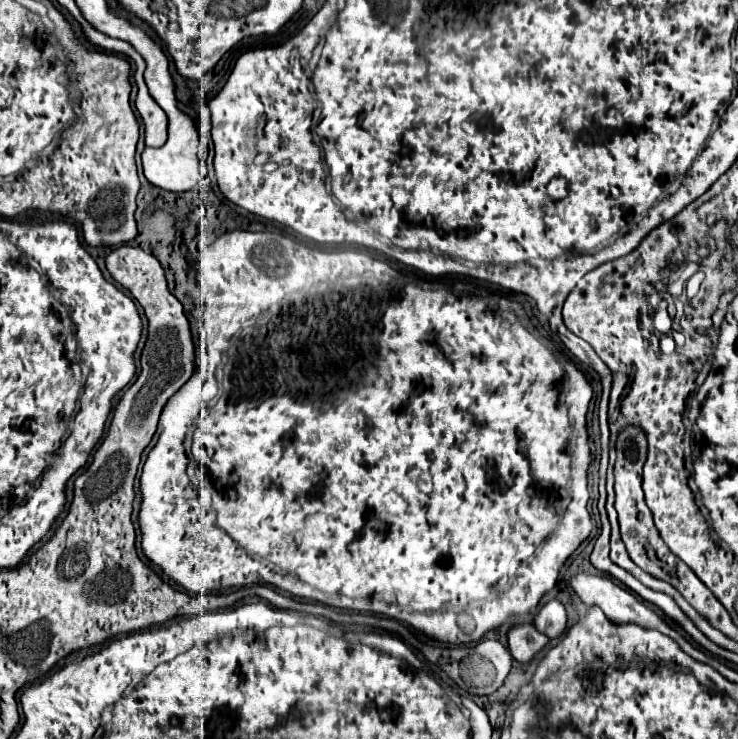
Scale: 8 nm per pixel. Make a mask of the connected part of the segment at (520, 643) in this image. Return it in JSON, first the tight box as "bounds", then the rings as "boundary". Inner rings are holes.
{"bounds":[508,625,550,663],"boundary":[[[516,625],[508,633],[508,649],[518,663],[530,663],[550,639],[536,631],[534,625]]]}

